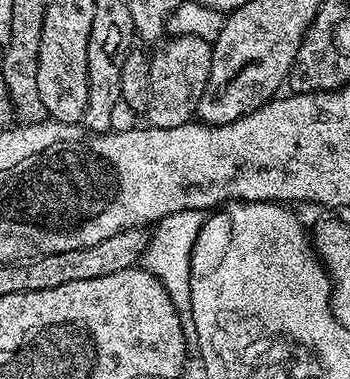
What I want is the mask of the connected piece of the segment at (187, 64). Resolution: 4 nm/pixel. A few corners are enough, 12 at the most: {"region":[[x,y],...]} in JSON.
{"region":[[183,34],[151,55],[151,127],[189,123],[211,43]]}

